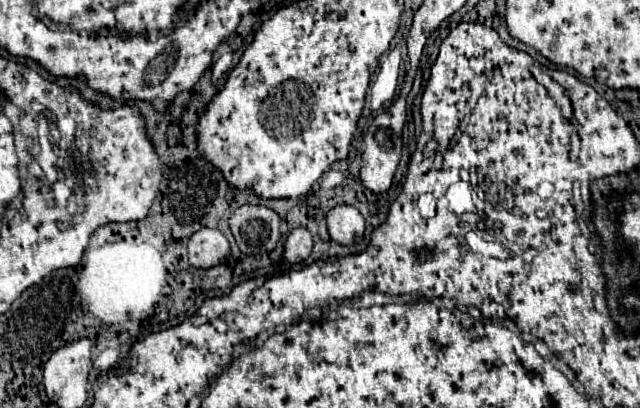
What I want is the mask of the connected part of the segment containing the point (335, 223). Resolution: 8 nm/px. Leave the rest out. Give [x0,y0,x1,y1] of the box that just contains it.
[327,206,365,246]

